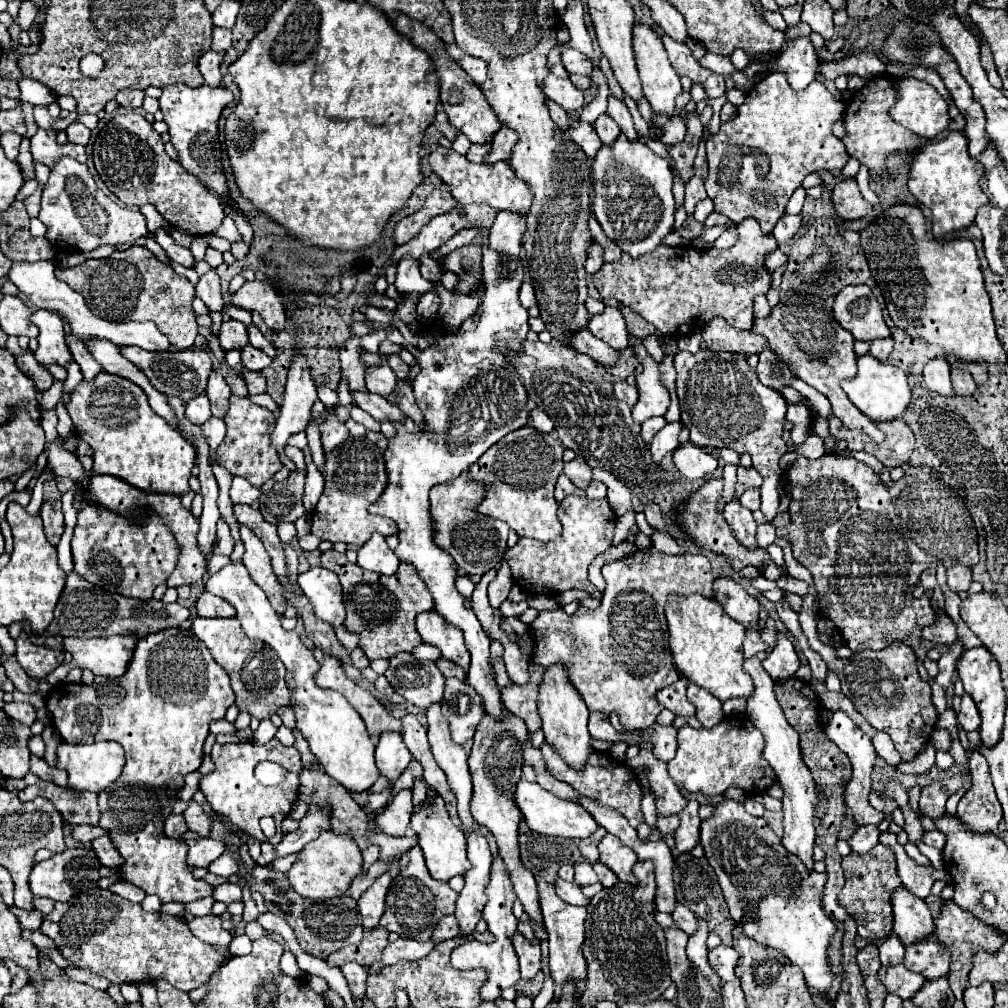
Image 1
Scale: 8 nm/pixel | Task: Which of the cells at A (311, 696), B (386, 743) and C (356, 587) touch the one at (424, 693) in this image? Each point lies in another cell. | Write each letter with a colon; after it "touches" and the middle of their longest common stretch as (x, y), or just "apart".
A: apart
B: apart
C: touches (400, 651)

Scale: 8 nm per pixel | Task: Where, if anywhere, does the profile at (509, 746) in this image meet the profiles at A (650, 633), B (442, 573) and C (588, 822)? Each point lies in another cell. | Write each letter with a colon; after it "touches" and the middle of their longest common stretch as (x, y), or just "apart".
A: touches (520, 719)
B: touches (494, 716)
C: touches (516, 802)

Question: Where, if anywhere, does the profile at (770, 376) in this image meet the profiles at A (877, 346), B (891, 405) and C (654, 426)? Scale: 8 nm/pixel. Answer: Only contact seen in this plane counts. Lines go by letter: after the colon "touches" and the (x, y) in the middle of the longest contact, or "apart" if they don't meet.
A: apart
B: apart
C: apart

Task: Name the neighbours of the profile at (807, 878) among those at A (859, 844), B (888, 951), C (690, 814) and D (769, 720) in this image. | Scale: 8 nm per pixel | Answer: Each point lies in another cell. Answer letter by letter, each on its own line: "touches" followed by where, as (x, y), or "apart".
A: apart
B: apart
C: touches (699, 832)
D: touches (794, 855)

